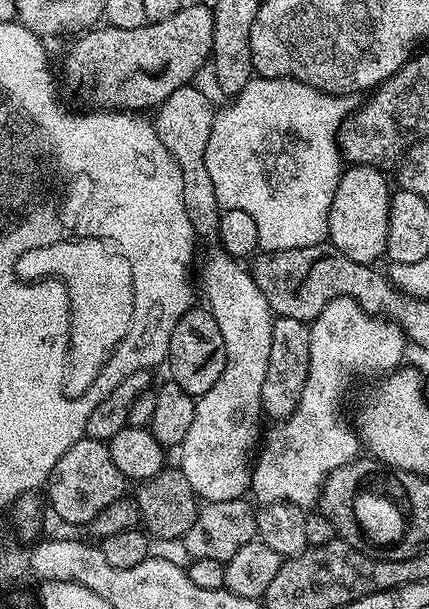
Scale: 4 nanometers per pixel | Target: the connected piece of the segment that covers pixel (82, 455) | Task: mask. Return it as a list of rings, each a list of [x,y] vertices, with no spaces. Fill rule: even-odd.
[[[84,438],[73,442],[73,446],[69,446],[69,450],[65,450],[61,458],[57,458],[57,466],[53,466],[47,479],[45,493],[47,492],[47,500],[51,503],[52,510],[65,523],[87,526],[93,518],[97,518],[97,514],[101,514],[101,510],[105,510],[105,506],[110,506],[113,502],[117,502],[117,498],[124,496],[128,491],[127,488],[129,482],[121,474],[121,470],[117,470],[117,466],[113,463],[113,454],[109,454],[107,444],[101,440]]]

